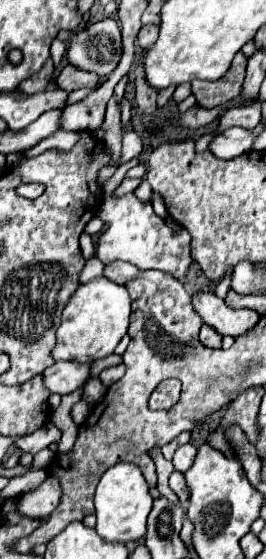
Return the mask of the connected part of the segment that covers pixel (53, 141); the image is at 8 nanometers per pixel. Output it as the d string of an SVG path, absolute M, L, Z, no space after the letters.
M59 130L59 132L51 134L51 136L47 136L47 138L43 138L37 146L33 146L33 148L21 152L21 154L23 154L23 158L31 158L31 156L37 156L37 154L49 150L49 148L71 148L77 140L79 140L79 136L75 132Z

